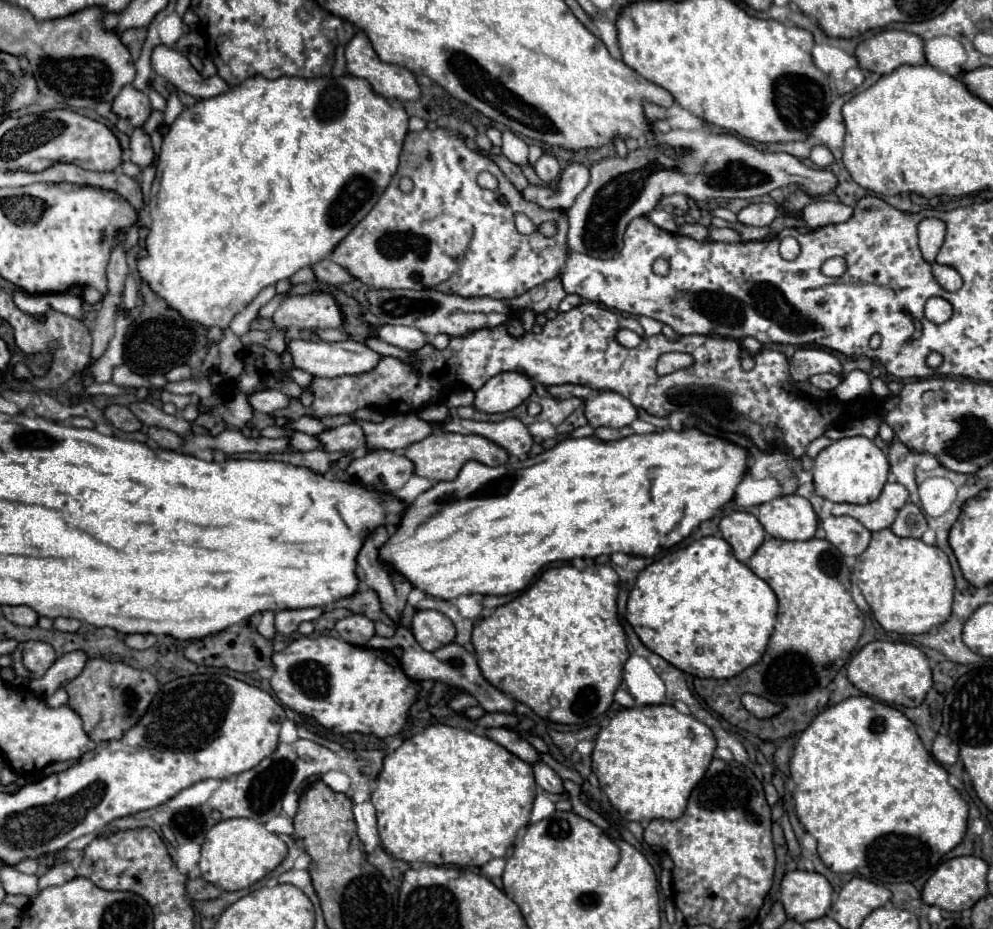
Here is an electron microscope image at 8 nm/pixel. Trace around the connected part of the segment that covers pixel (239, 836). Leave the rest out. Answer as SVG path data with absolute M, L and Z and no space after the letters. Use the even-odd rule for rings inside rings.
M229 818L217 822L201 846L199 870L201 878L223 888L223 890L243 890L265 878L275 870L287 856L287 844L277 836L267 832L265 824L251 818Z

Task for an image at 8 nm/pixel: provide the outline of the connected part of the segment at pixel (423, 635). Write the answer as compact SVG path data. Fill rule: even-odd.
M419 610L413 616L411 632L425 650L437 650L455 640L453 622L437 610Z

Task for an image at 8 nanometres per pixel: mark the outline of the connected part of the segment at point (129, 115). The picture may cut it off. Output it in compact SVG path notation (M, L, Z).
M125 86L111 102L111 110L113 114L117 114L119 118L127 118L135 128L143 126L145 120L149 118L151 112L151 104L149 98L135 90L133 86Z

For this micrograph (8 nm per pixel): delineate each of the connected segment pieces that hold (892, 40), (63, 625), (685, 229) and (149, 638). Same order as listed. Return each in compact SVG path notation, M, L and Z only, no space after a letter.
M883 30L863 40L855 56L861 68L877 74L889 74L903 64L925 64L923 40L917 34L903 30Z
M55 618L53 623L55 630L69 633L77 632L81 626L81 622L73 618Z
M683 224L679 228L679 234L683 236L691 236L695 240L705 240L709 236L709 230L705 226L699 226L699 224Z
M129 634L125 636L125 644L129 648L135 648L135 650L147 650L155 644L155 636L153 634Z

